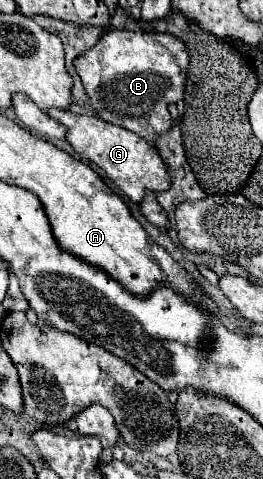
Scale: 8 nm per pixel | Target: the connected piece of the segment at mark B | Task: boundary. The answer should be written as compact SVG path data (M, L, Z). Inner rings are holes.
M119 29L103 33L91 49L75 59L75 71L81 77L95 115L111 125L137 133L151 145L155 145L159 135L171 131L173 121L167 105L183 97L187 65L187 49L177 37ZM175 57L183 57L183 71Z

